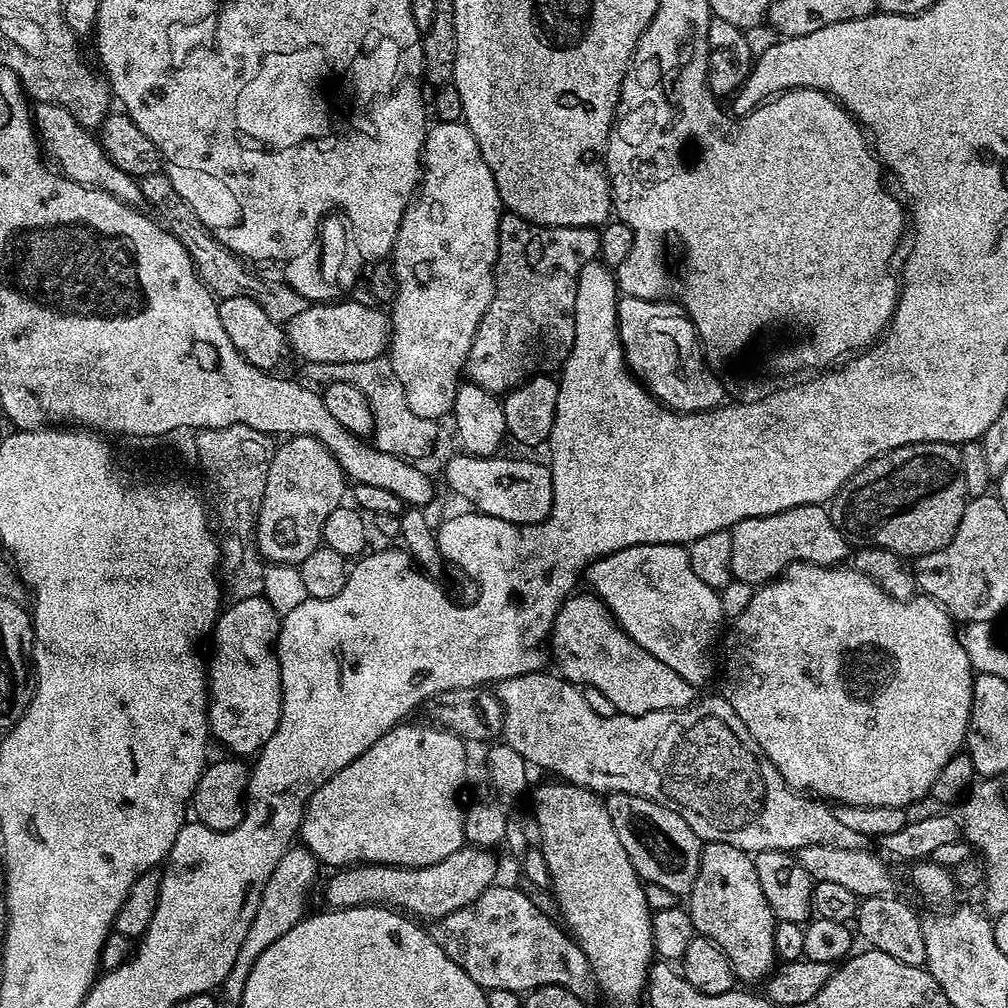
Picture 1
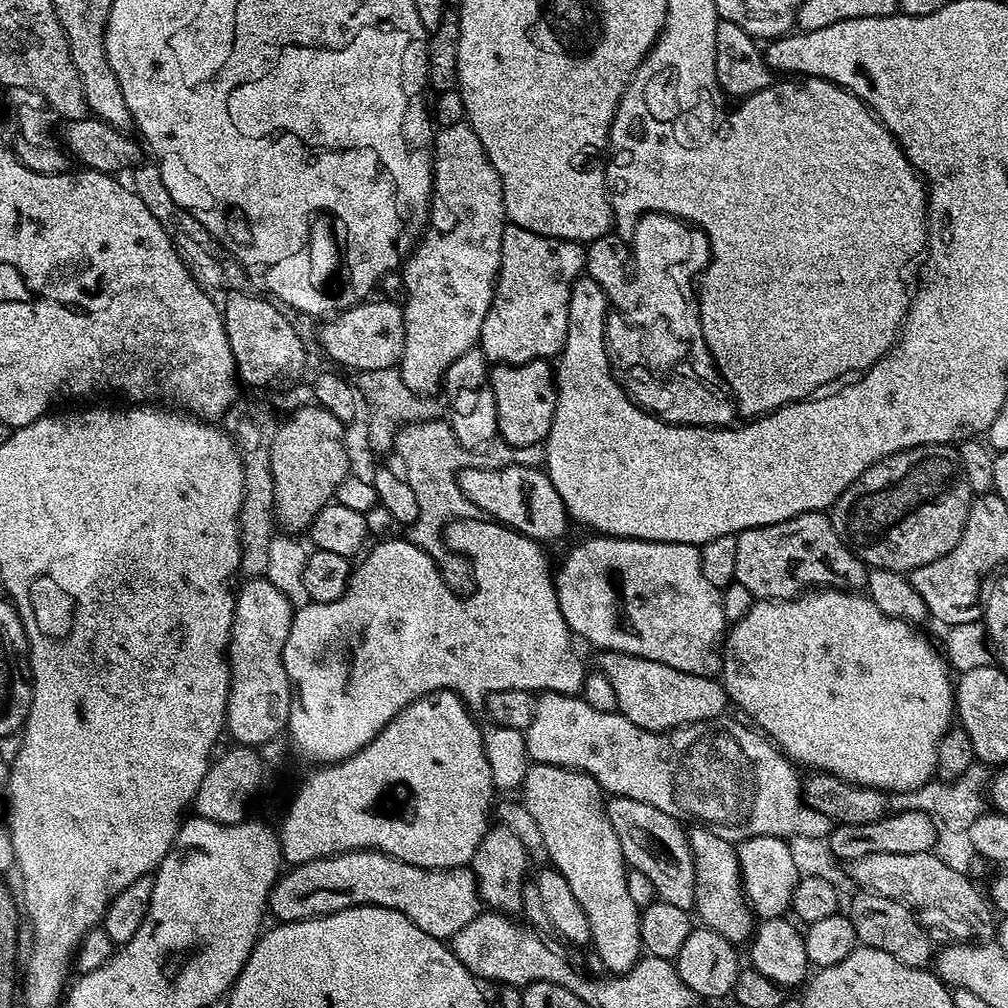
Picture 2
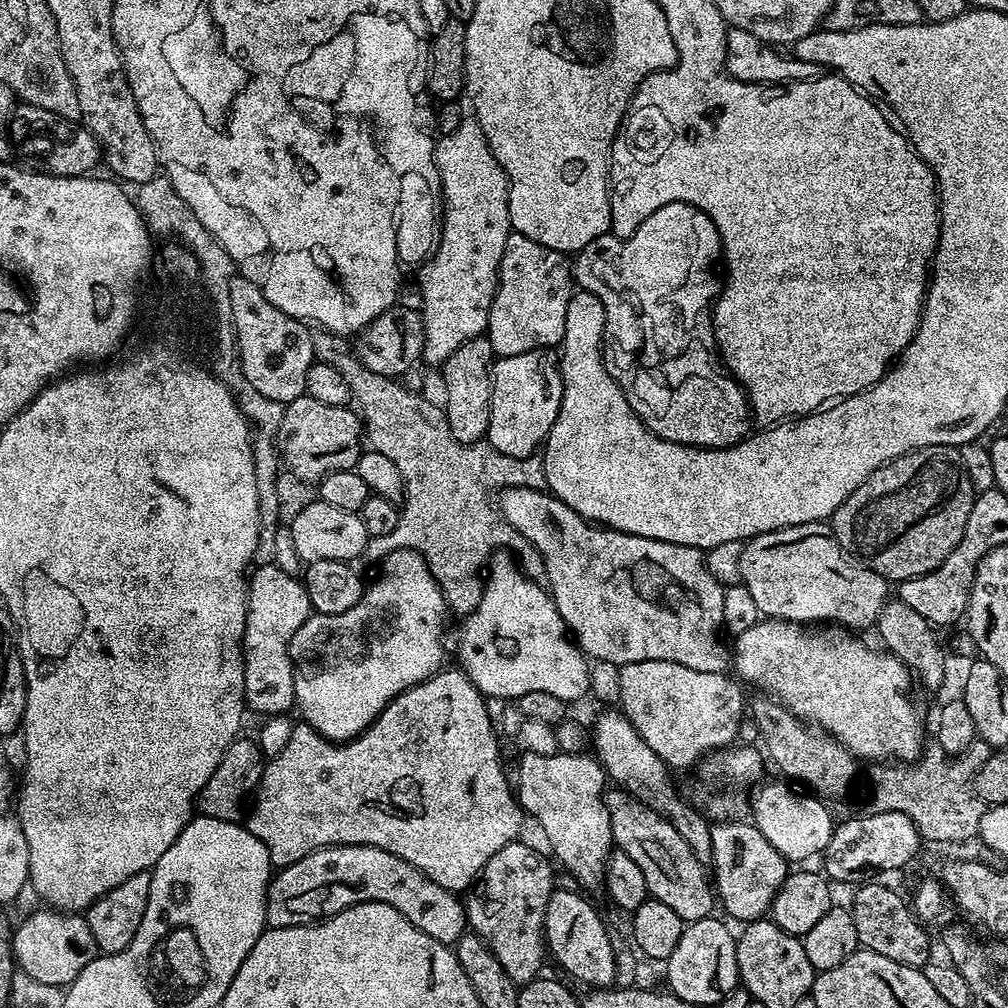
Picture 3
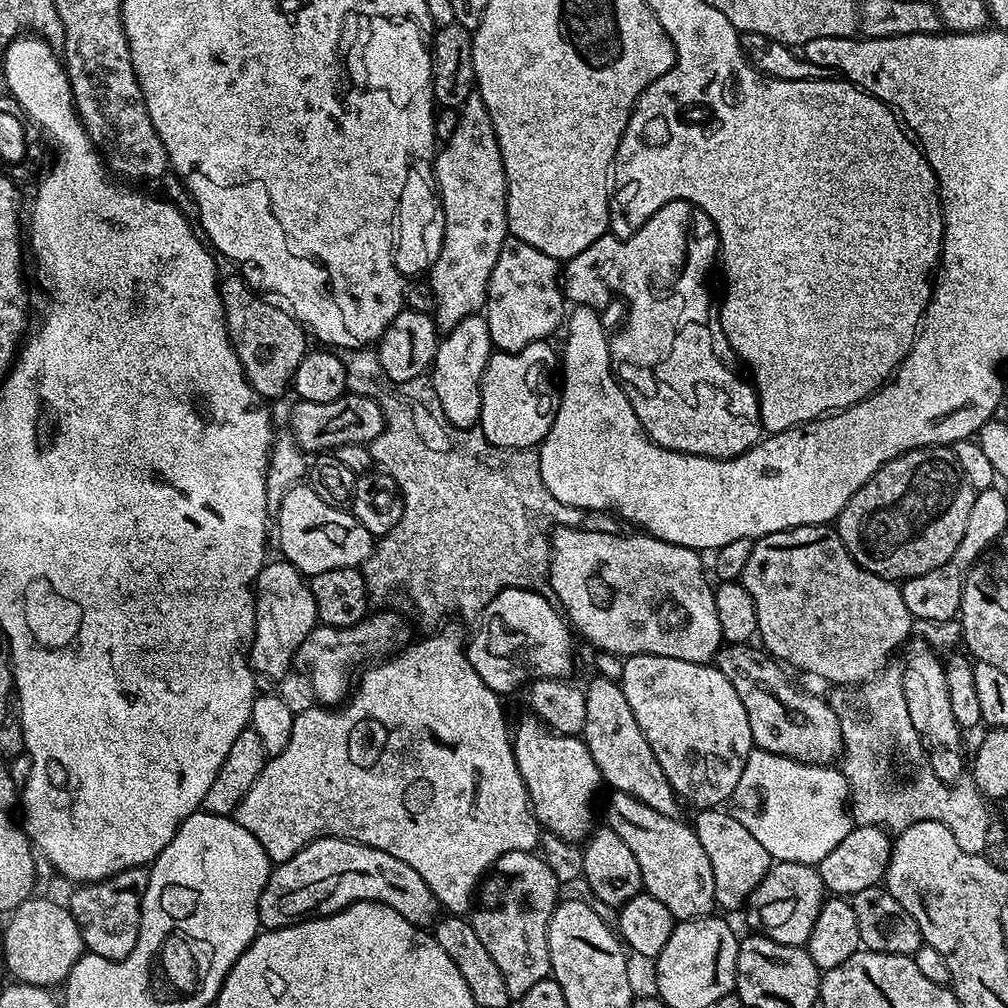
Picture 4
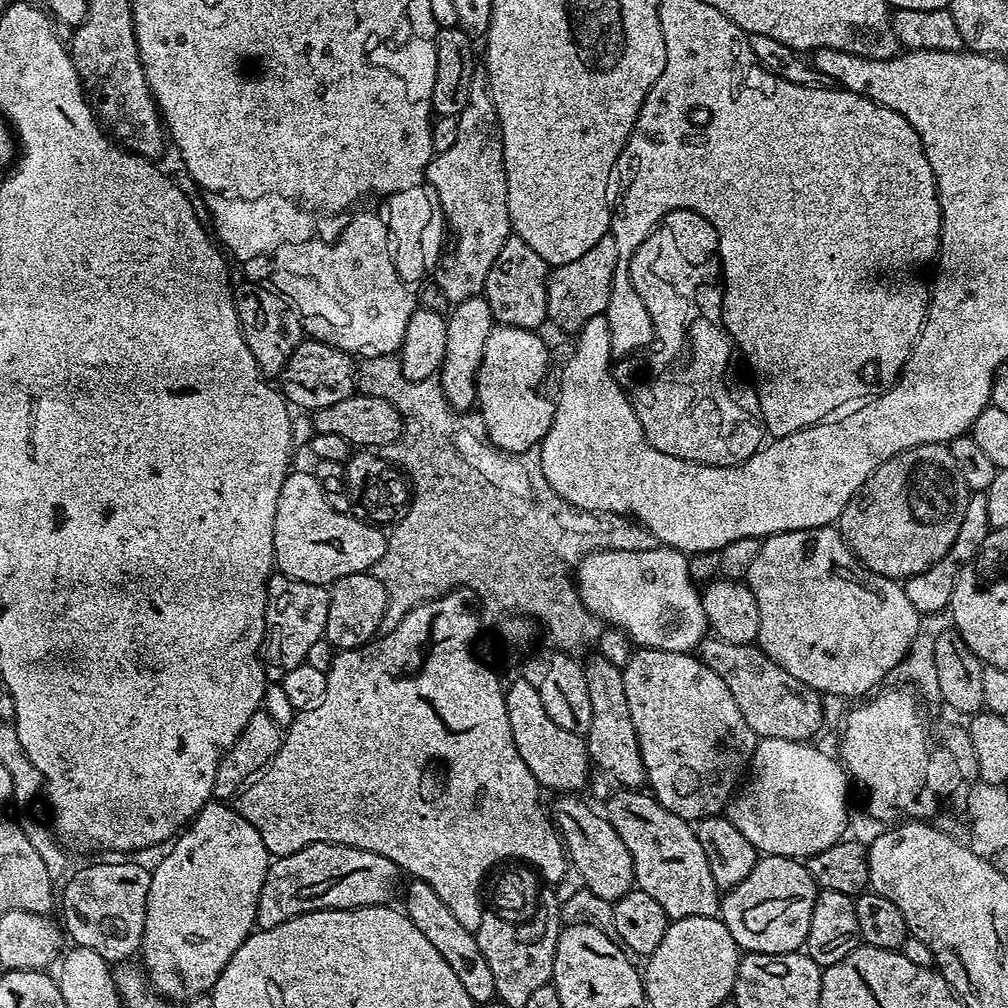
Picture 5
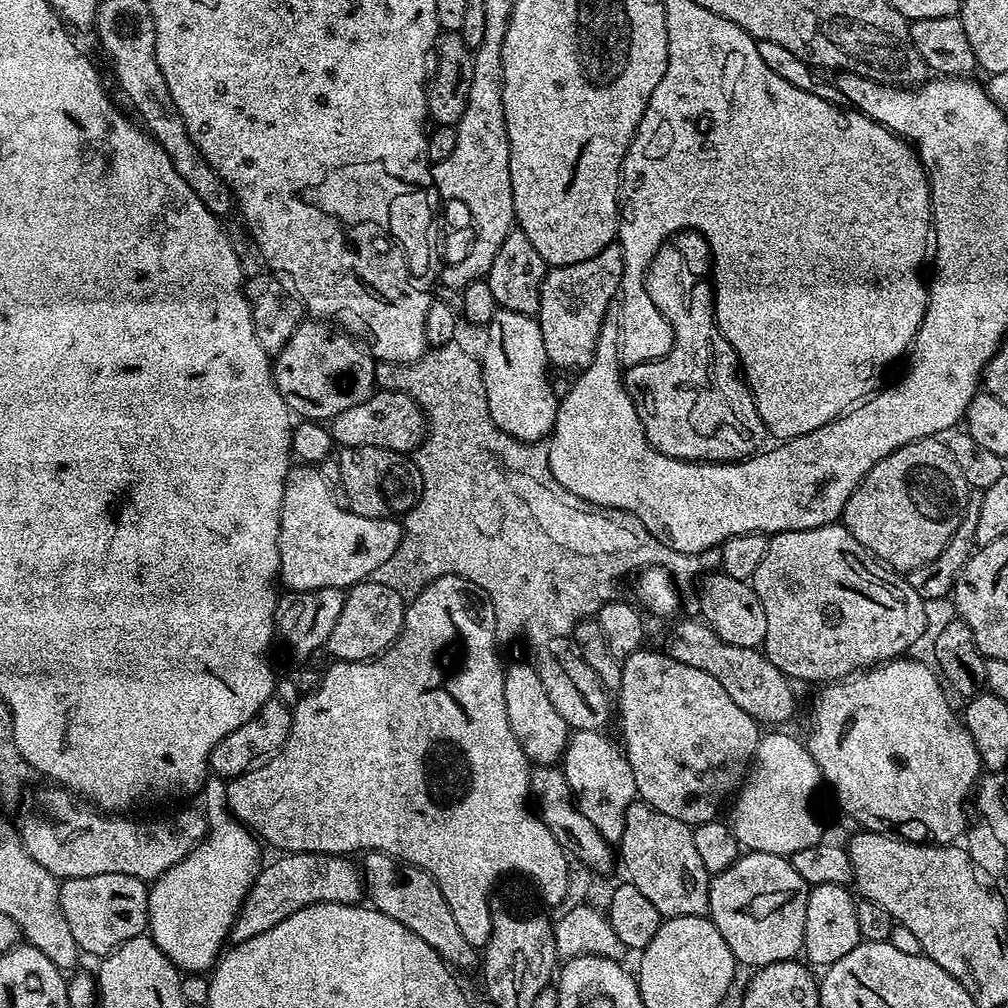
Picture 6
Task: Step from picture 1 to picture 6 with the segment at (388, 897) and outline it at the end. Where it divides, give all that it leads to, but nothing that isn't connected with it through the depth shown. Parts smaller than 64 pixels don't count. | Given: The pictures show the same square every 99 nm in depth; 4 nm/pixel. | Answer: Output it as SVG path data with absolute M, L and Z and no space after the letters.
M290 852L277 857L273 864L265 863L261 867L246 894L230 933L236 944L266 934L266 930L278 926L278 922L290 918L290 914L298 914L298 910L311 904L360 904L365 895L361 869L348 861L351 859L327 856L324 852Z

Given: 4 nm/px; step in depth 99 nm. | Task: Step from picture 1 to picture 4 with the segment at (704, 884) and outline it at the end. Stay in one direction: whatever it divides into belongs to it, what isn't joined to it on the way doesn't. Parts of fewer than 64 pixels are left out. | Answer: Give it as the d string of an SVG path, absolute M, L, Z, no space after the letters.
M598 675L591 677L592 681L584 688L586 698L586 726L582 733L584 745L590 750L590 758L594 758L594 766L598 766L601 781L609 784L612 792L630 794L638 802L650 806L650 810L658 810L658 814L666 814L666 818L681 819L682 801L676 791L670 786L666 774L662 774L662 766L658 766L658 758L654 758L654 750L650 750L650 742L646 742L646 734L642 734L642 726L634 718L626 694L622 694L619 683L610 678Z

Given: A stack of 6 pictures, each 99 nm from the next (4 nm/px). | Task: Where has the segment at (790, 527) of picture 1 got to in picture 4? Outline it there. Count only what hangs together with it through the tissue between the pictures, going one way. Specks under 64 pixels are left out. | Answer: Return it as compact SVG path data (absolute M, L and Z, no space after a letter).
M826 524L798 526L790 530L771 532L769 536L761 536L752 545L750 558L746 562L746 570L740 575L739 583L743 584L745 590L750 594L750 598L754 598L754 610L758 614L756 631L764 651L781 665L787 666L789 669L797 668L800 672L809 672L810 675L817 676L820 680L829 680L829 685L832 686L863 686L877 679L883 673L880 671L888 664L888 655L896 647L899 649L913 635L914 617L910 614L910 610L906 610L906 602L902 602L899 587L891 580L883 580L881 576L870 574L858 564L846 550L844 543L841 542L835 527Z

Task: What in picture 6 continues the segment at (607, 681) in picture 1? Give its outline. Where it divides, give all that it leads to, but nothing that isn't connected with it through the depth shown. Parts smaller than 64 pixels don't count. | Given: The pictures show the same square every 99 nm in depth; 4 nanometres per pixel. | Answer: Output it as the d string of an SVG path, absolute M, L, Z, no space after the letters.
M641 650L630 654L622 662L622 682L618 689L620 695L620 732L624 735L622 739L622 751L628 757L630 766L634 770L634 782L636 783L636 795L643 803L651 806L654 810L662 810L662 814L670 814L670 818L678 818L678 822L695 826L705 824L711 820L717 819L720 803L724 799L731 797L733 793L743 784L745 776L748 775L752 758L756 754L756 747L762 735L761 725L730 694L726 694L726 689L722 687L722 682L714 678L706 670L694 670L694 666L686 666L686 662L678 662L672 656L663 650L657 652L648 652Z

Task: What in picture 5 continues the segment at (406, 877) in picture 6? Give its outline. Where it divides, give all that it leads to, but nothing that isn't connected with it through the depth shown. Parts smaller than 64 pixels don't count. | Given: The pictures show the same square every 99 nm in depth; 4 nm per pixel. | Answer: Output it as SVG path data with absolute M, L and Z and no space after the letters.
M412 880L409 885L406 890L404 912L418 930L421 930L425 943L431 945L433 952L438 953L446 962L448 968L454 972L457 983L478 1006L483 1006L486 1001L495 999L494 974L491 973L490 966L487 965L486 958L478 947L475 933L466 930L466 926L455 918L442 898L439 898L430 886L421 880Z

